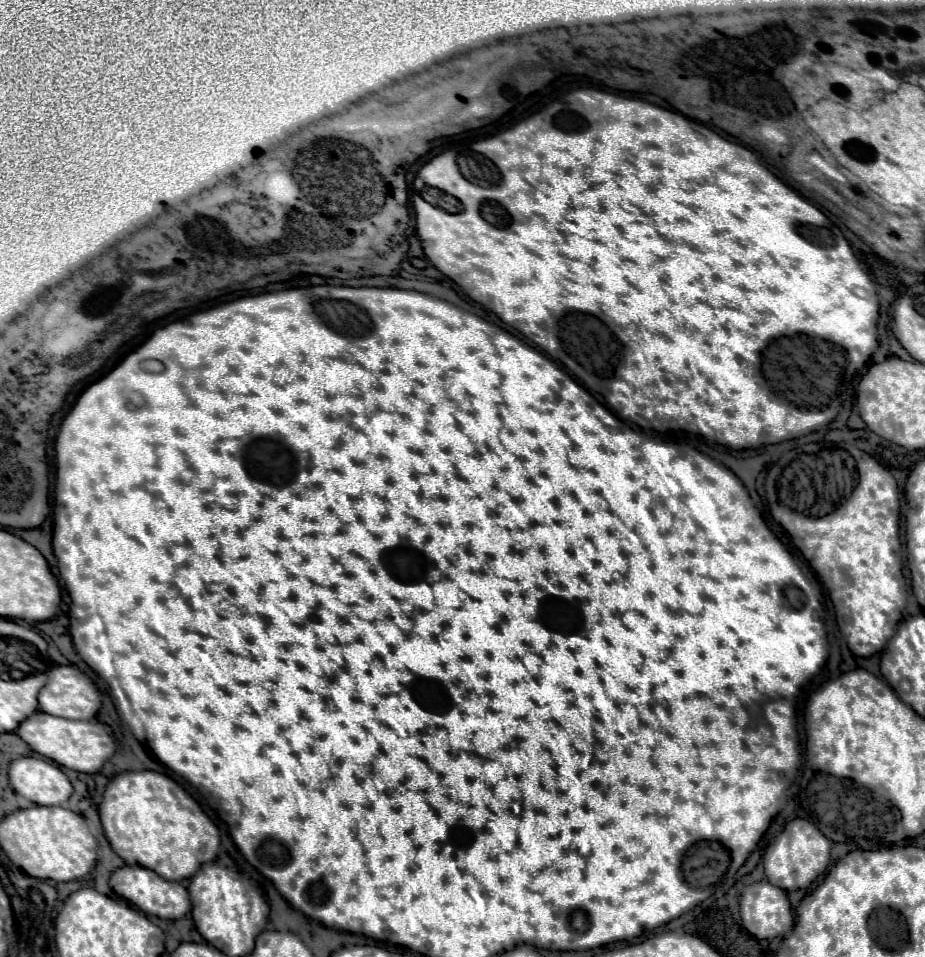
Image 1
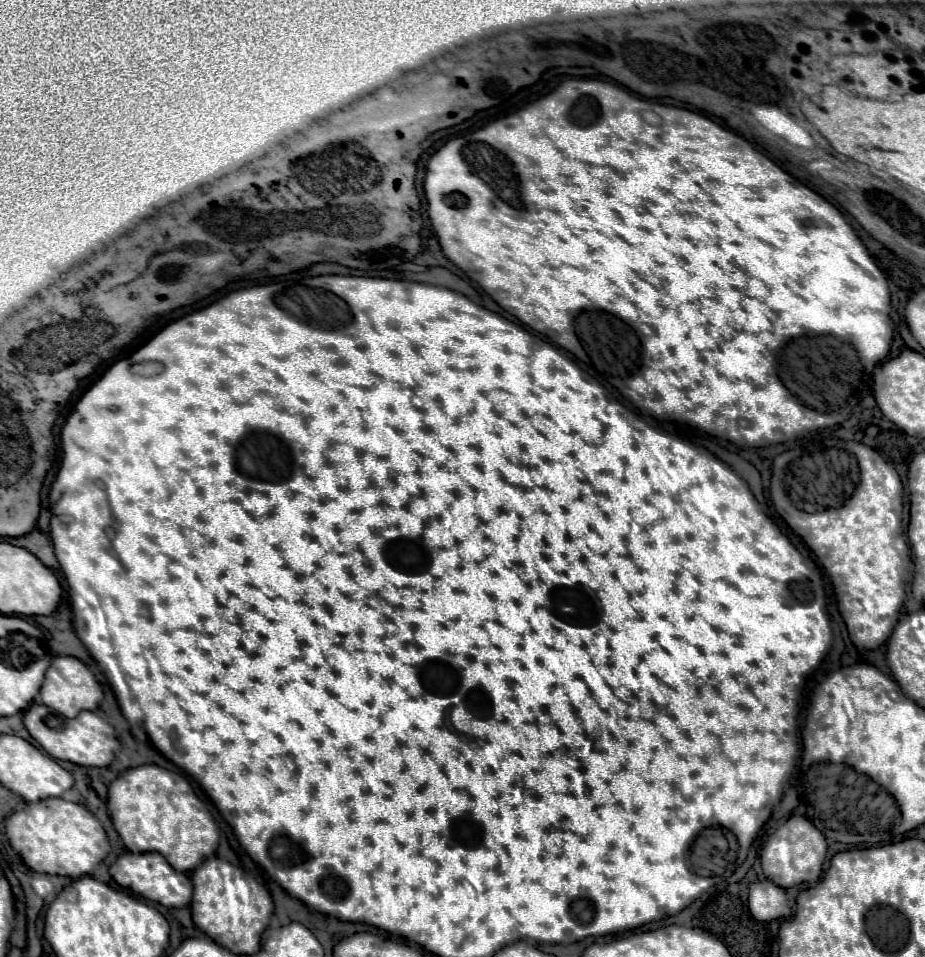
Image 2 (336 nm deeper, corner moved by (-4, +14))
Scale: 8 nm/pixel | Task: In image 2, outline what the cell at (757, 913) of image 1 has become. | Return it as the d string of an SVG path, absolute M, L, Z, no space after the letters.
M756 881L750 885L748 909L752 917L758 921L786 919L790 917L790 905L786 899L786 891L772 881Z

